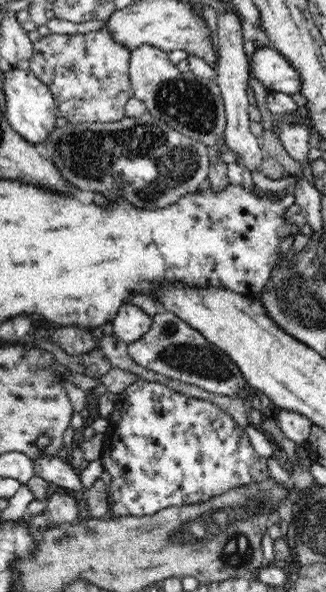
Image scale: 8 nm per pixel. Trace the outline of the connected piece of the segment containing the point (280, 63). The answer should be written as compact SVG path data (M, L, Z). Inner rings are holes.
M258 47L250 63L252 74L269 92L282 92L293 96L300 94L300 77L292 65L276 49Z

